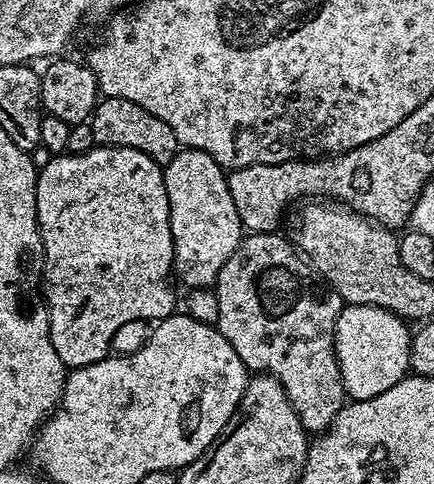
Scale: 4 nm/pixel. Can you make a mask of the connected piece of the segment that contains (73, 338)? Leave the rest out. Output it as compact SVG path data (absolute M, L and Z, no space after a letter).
M97 146L89 152L73 152L56 154L45 168L39 169L36 178L36 222L38 225L39 243L44 243L44 296L48 299L46 319L50 326L50 342L54 342L54 350L58 350L58 358L62 358L65 369L90 366L94 362L109 355L114 334L126 322L145 320L159 322L177 311L176 296L168 285L168 272L174 268L174 242L170 234L170 206L166 198L164 185L164 169L150 158L150 154L142 154L142 150L129 148L105 148Z

